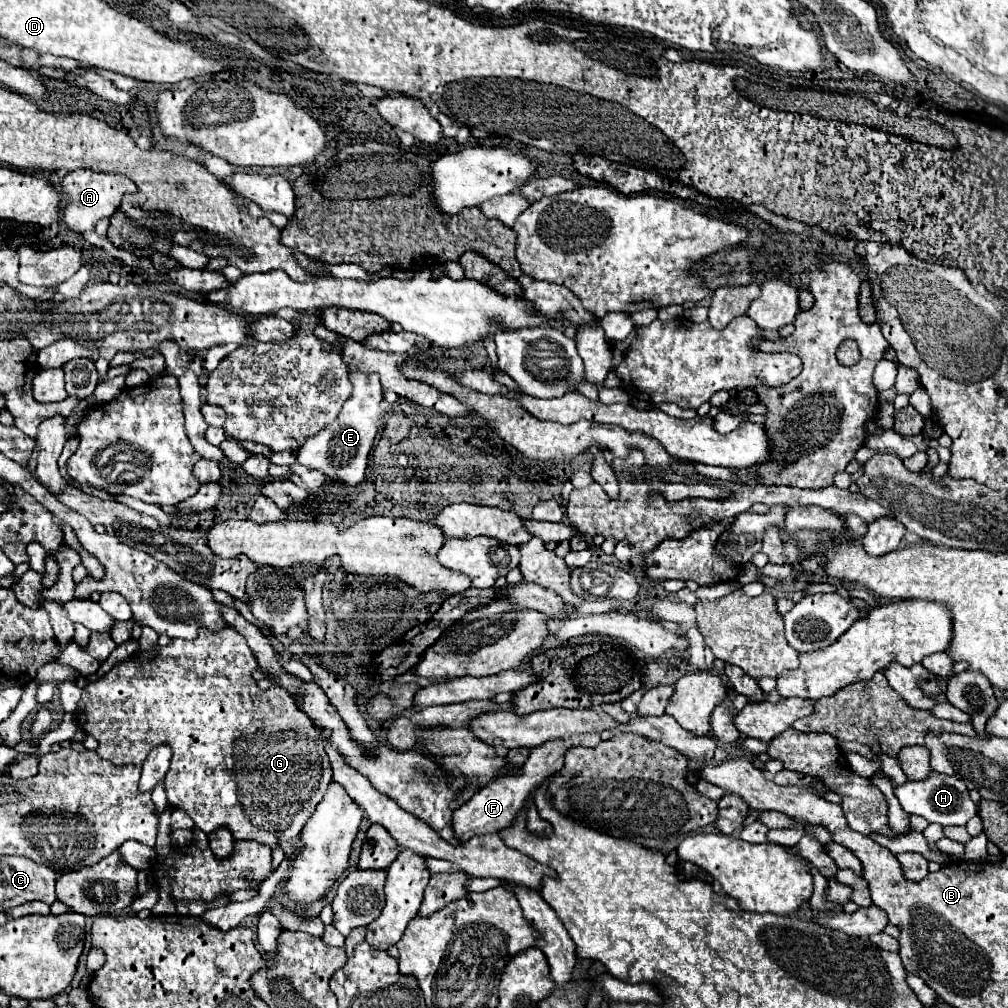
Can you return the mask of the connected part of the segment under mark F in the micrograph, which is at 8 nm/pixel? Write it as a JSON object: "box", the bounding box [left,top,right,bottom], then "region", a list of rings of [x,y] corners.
{"box":[453,739,567,841],"region":[[[551,739],[535,749],[531,749],[529,759],[525,761],[523,769],[517,771],[517,775],[503,775],[495,781],[491,781],[487,787],[479,789],[469,803],[461,805],[455,813],[453,813],[453,831],[455,837],[459,841],[467,841],[475,835],[487,835],[487,833],[497,833],[505,827],[509,827],[509,823],[515,821],[515,817],[519,815],[519,811],[523,809],[523,803],[529,799],[531,791],[535,791],[547,777],[551,777],[553,773],[563,769],[563,757],[567,753],[565,741],[563,739]]]}

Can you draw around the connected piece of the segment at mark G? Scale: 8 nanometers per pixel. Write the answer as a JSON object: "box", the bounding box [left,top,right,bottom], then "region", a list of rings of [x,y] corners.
{"box":[75,627,331,847],"region":[[[205,627],[199,629],[199,639],[195,641],[183,641],[183,639],[171,639],[169,645],[155,645],[149,651],[143,651],[137,657],[131,657],[127,661],[117,663],[105,677],[97,679],[95,683],[89,683],[83,687],[83,697],[79,701],[79,707],[75,711],[75,717],[79,721],[79,727],[93,735],[99,741],[97,753],[101,759],[107,759],[115,765],[141,765],[145,761],[145,757],[149,755],[151,749],[155,749],[159,743],[167,743],[173,749],[173,759],[171,759],[171,767],[169,773],[165,777],[165,789],[167,789],[167,799],[171,805],[175,805],[177,809],[187,811],[187,815],[195,821],[195,825],[201,831],[215,831],[217,827],[227,827],[233,837],[237,841],[241,839],[251,839],[269,847],[279,847],[283,843],[291,843],[299,831],[303,829],[303,825],[307,823],[307,819],[313,815],[315,807],[319,805],[319,801],[323,799],[329,783],[331,783],[331,765],[325,753],[325,743],[319,737],[319,731],[315,729],[313,721],[297,707],[295,699],[291,699],[291,695],[287,695],[287,691],[279,689],[279,687],[271,687],[261,691],[255,685],[255,679],[251,677],[251,673],[257,669],[257,659],[253,655],[253,651],[247,647],[247,641],[231,627],[221,629],[217,633],[209,633]]]}

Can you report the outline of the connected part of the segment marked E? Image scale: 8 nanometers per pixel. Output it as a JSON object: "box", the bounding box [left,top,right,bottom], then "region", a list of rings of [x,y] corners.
{"box":[297,371,383,485],"region":[[[353,371],[349,375],[349,381],[353,385],[353,395],[343,405],[339,417],[335,419],[335,423],[329,423],[323,431],[303,443],[303,447],[297,451],[297,461],[311,469],[319,469],[333,479],[339,479],[345,485],[357,485],[365,477],[367,457],[373,447],[375,433],[379,431],[379,419],[383,415],[379,403],[383,399],[383,389],[379,383],[379,375],[373,373]]]}

